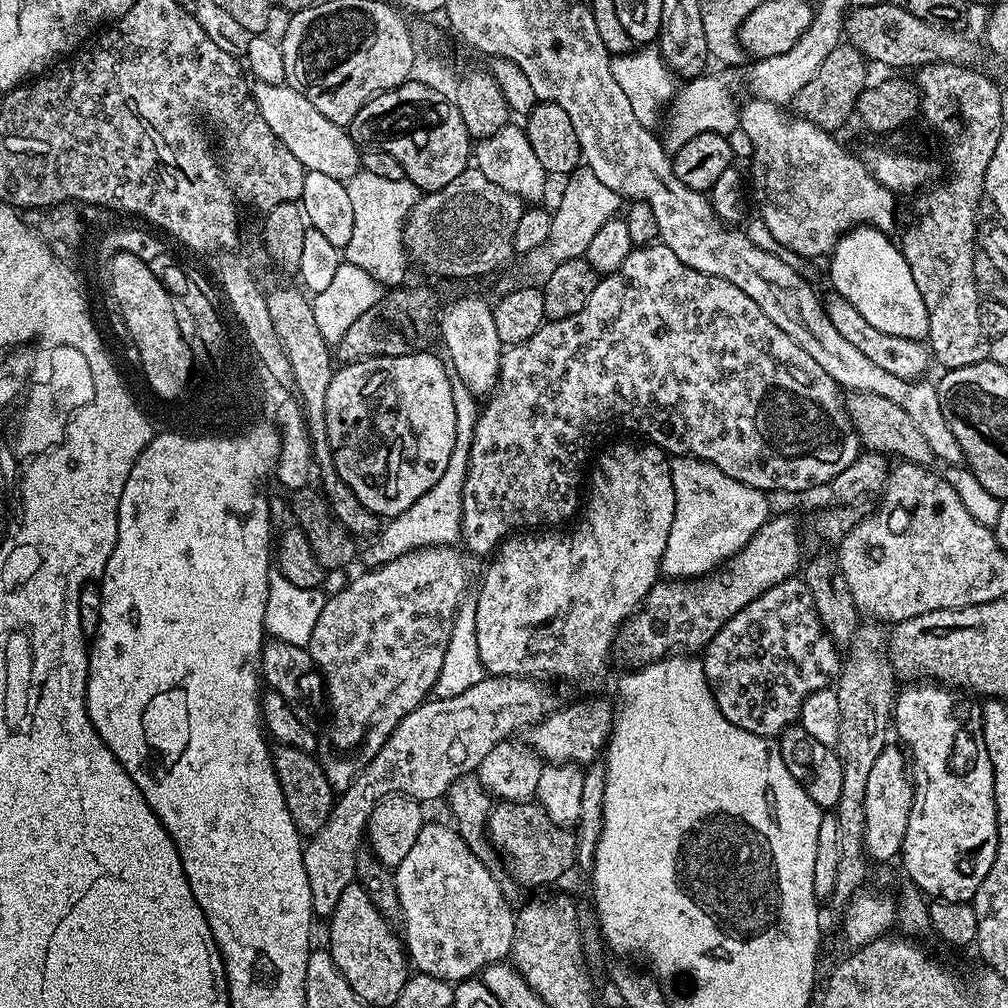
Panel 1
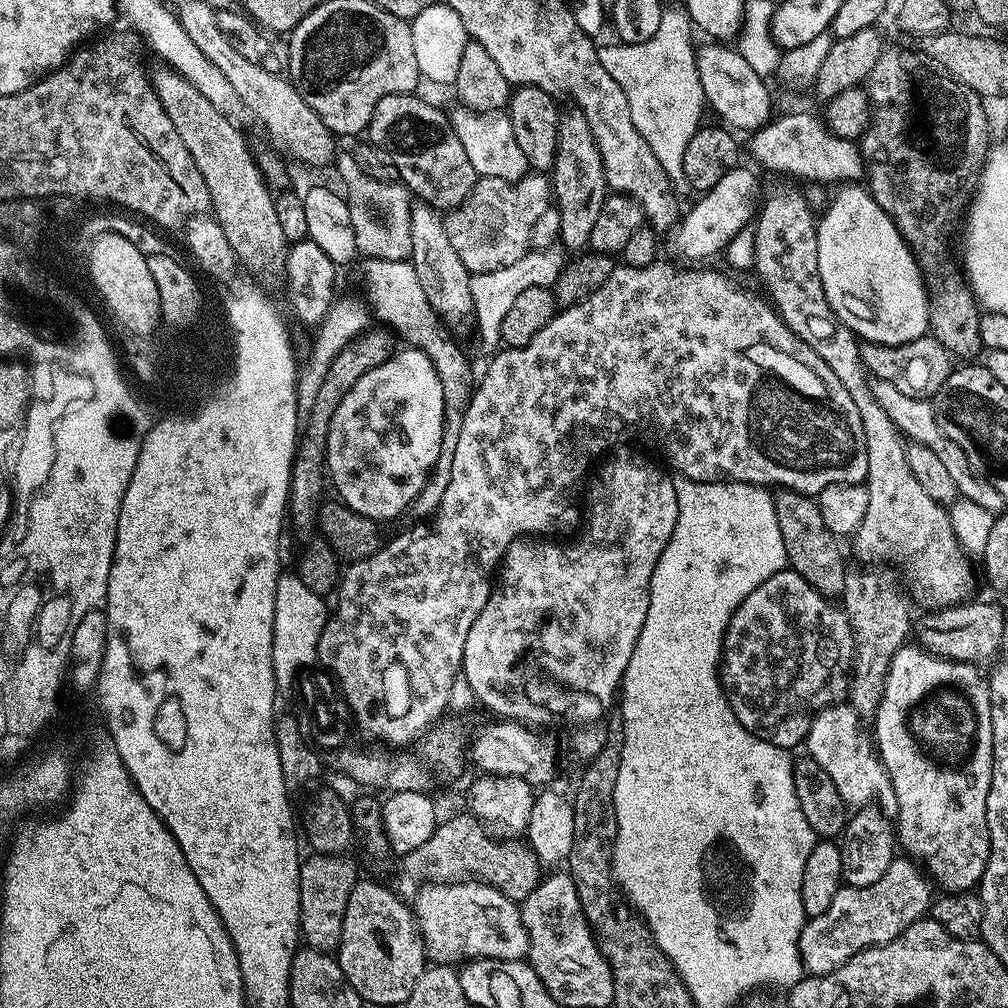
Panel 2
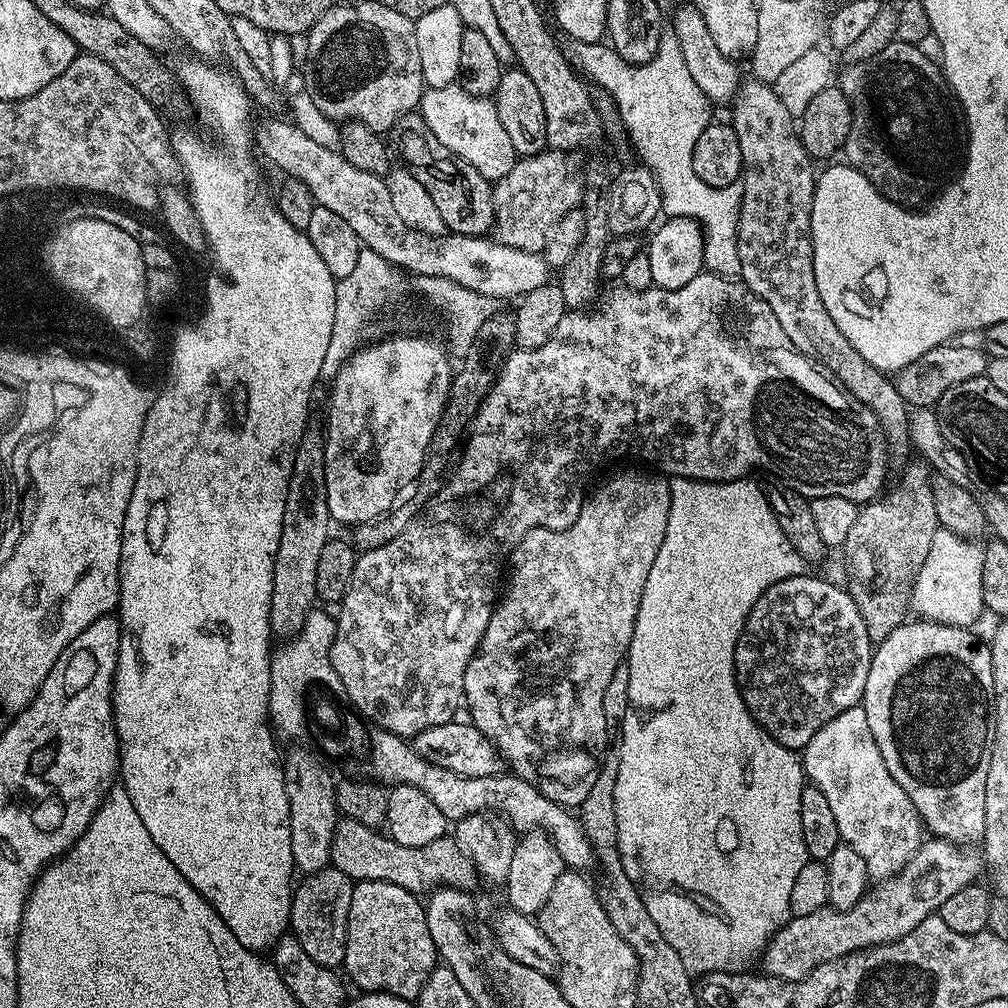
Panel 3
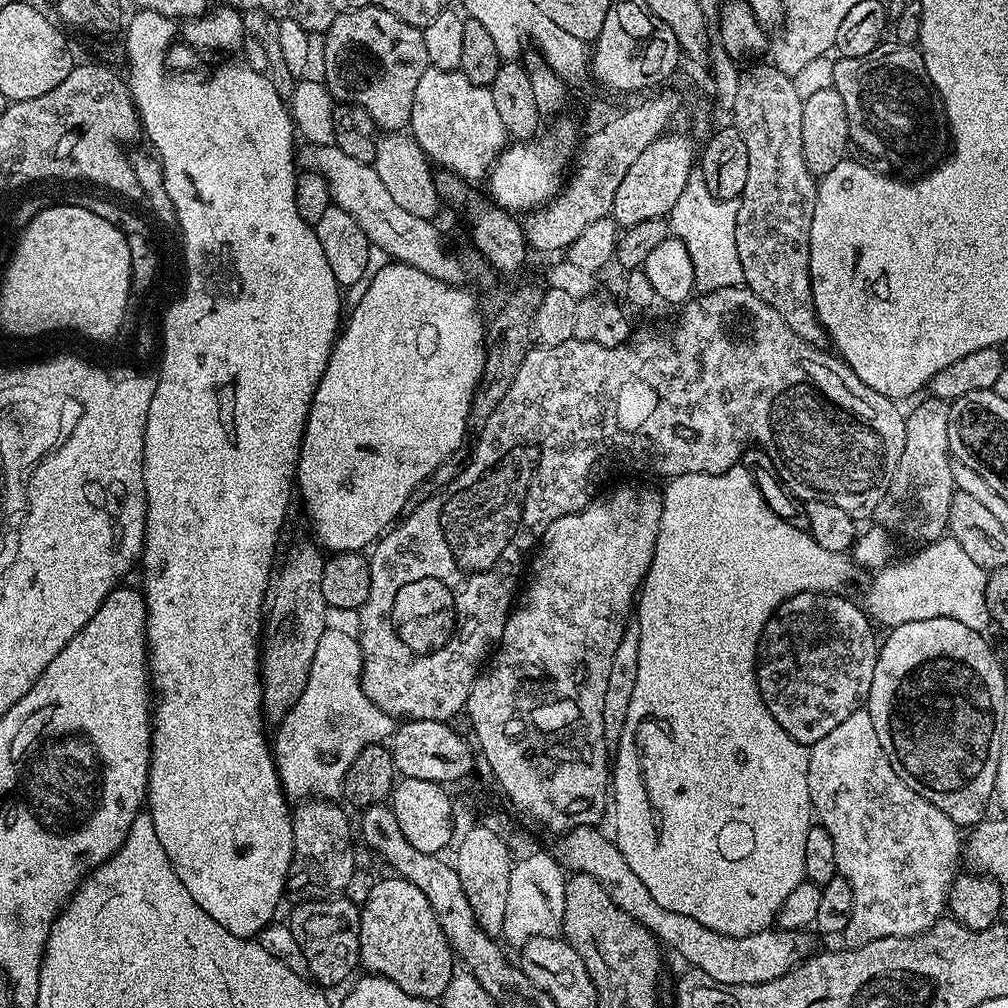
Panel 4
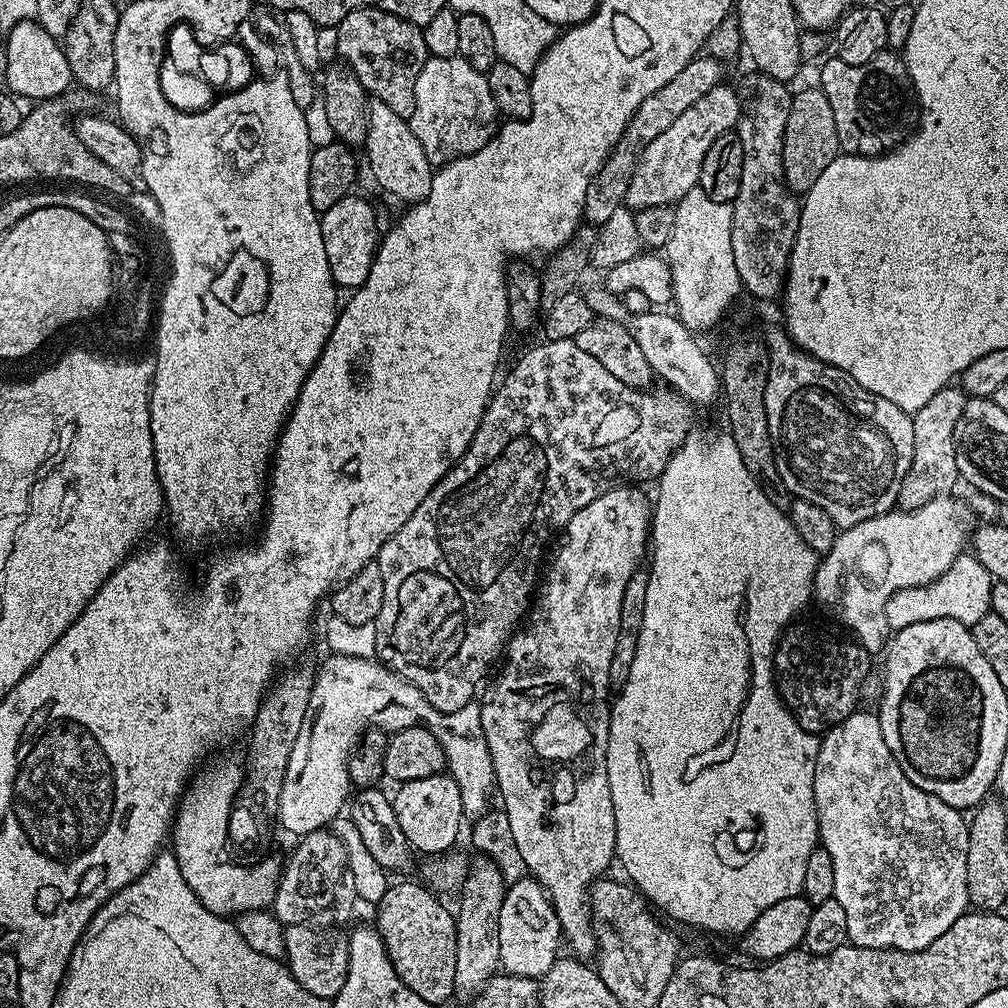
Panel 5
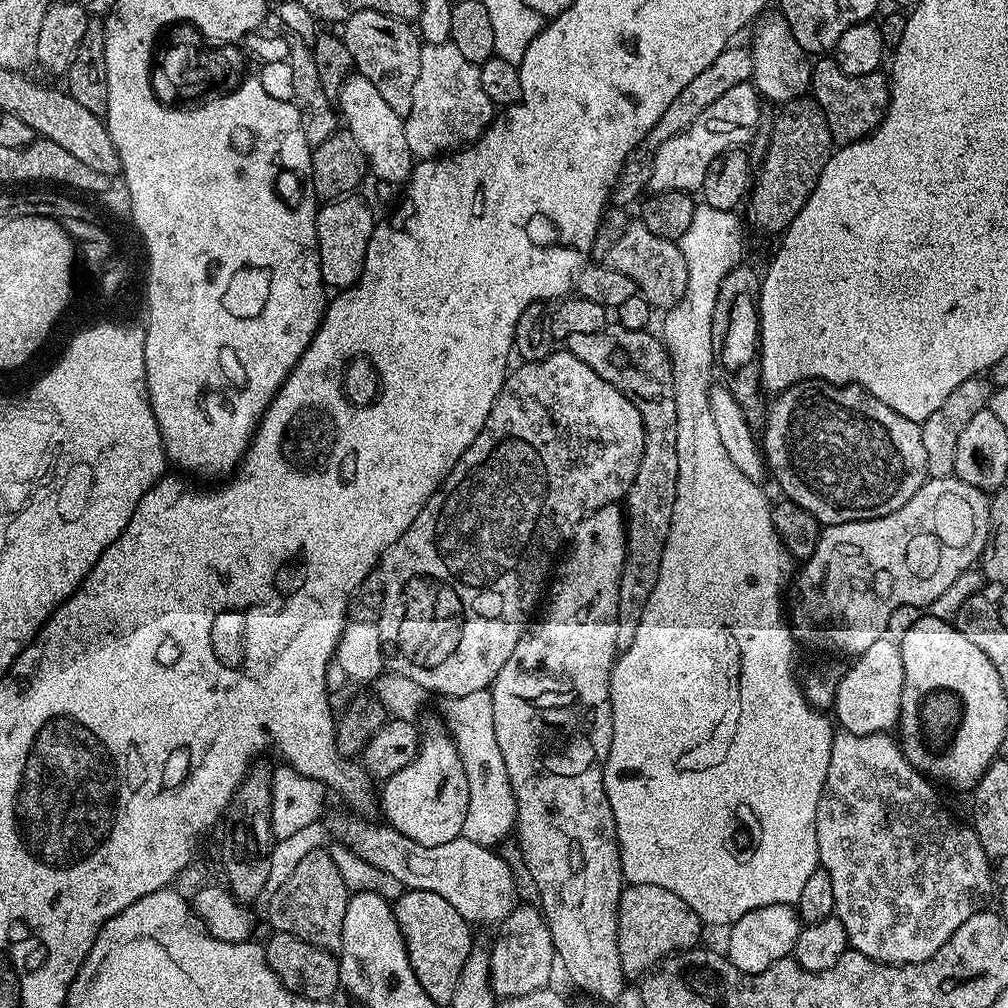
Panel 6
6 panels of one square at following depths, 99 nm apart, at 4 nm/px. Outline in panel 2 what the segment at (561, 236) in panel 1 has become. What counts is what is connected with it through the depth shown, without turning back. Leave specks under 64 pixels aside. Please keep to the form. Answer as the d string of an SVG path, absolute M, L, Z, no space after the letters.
M529 249L526 255L518 258L511 266L500 267L498 270L478 272L471 275L471 298L474 321L478 326L478 344L487 355L495 355L501 347L501 324L507 311L514 306L515 299L525 290L533 286L553 287L564 265L563 258L553 256L554 252L547 249Z

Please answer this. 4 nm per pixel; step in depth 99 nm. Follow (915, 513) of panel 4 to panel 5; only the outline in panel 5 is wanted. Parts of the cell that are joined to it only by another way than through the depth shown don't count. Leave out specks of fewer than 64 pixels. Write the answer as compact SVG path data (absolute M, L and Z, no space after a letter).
M949 386L938 390L922 410L912 416L914 422L914 462L902 482L902 490L898 501L901 509L920 508L934 496L951 493L956 480L961 479L956 461L956 443L954 430L958 426L958 418L962 418L962 410L969 397L965 396L963 388Z

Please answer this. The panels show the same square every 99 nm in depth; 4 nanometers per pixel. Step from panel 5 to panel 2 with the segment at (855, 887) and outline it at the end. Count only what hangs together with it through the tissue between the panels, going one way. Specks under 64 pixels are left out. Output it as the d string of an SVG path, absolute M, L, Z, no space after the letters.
M841 702L824 708L814 718L808 731L806 752L830 774L838 794L849 809L859 810L865 806L879 805L881 809L892 810L896 807L896 795L892 792L892 779L880 763L880 757L873 741L864 737L860 716L851 703Z

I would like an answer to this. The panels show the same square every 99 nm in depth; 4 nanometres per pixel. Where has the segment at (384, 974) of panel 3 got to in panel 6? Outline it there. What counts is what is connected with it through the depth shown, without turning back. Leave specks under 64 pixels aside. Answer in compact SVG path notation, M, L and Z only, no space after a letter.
M405 890L394 901L396 921L402 930L410 966L424 992L438 1006L447 1006L457 989L462 968L472 954L473 925L439 894Z

